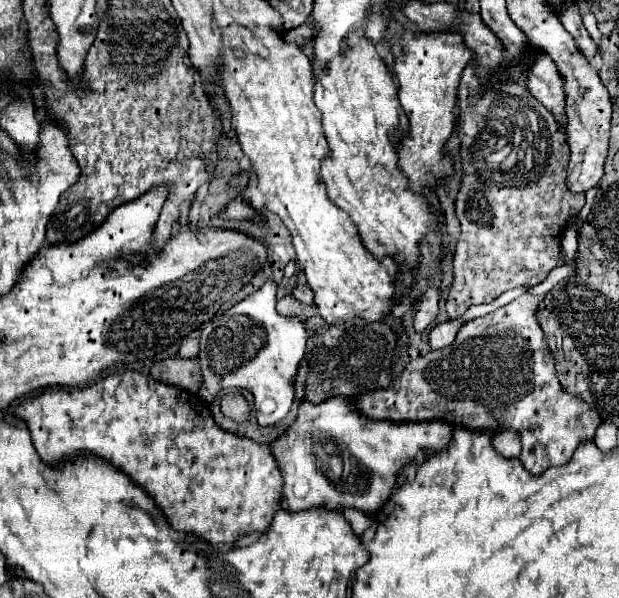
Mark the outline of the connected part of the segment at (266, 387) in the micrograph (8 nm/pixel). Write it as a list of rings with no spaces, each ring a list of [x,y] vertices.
[[[269,278],[257,292],[237,302],[225,314],[215,316],[213,322],[207,322],[201,330],[201,340],[199,340],[199,362],[201,362],[203,380],[201,380],[197,396],[203,402],[213,404],[221,388],[225,386],[245,388],[255,396],[255,410],[257,410],[259,426],[277,424],[279,420],[287,416],[291,404],[295,402],[295,378],[297,378],[299,362],[303,360],[305,344],[307,344],[307,328],[301,322],[301,318],[281,316],[275,310],[275,302],[277,302],[277,282]]]

